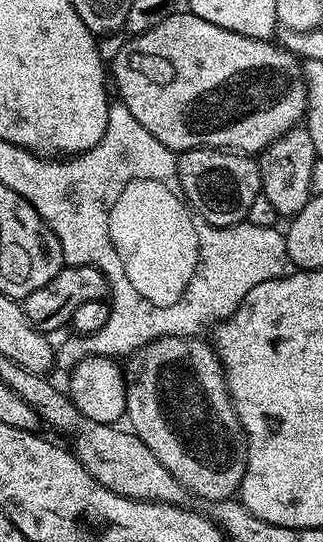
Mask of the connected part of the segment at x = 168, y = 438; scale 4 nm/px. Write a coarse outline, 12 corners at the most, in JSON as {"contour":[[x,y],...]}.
{"contour":[[210,341],[125,362],[126,421],[188,495],[235,498],[249,447]]}

